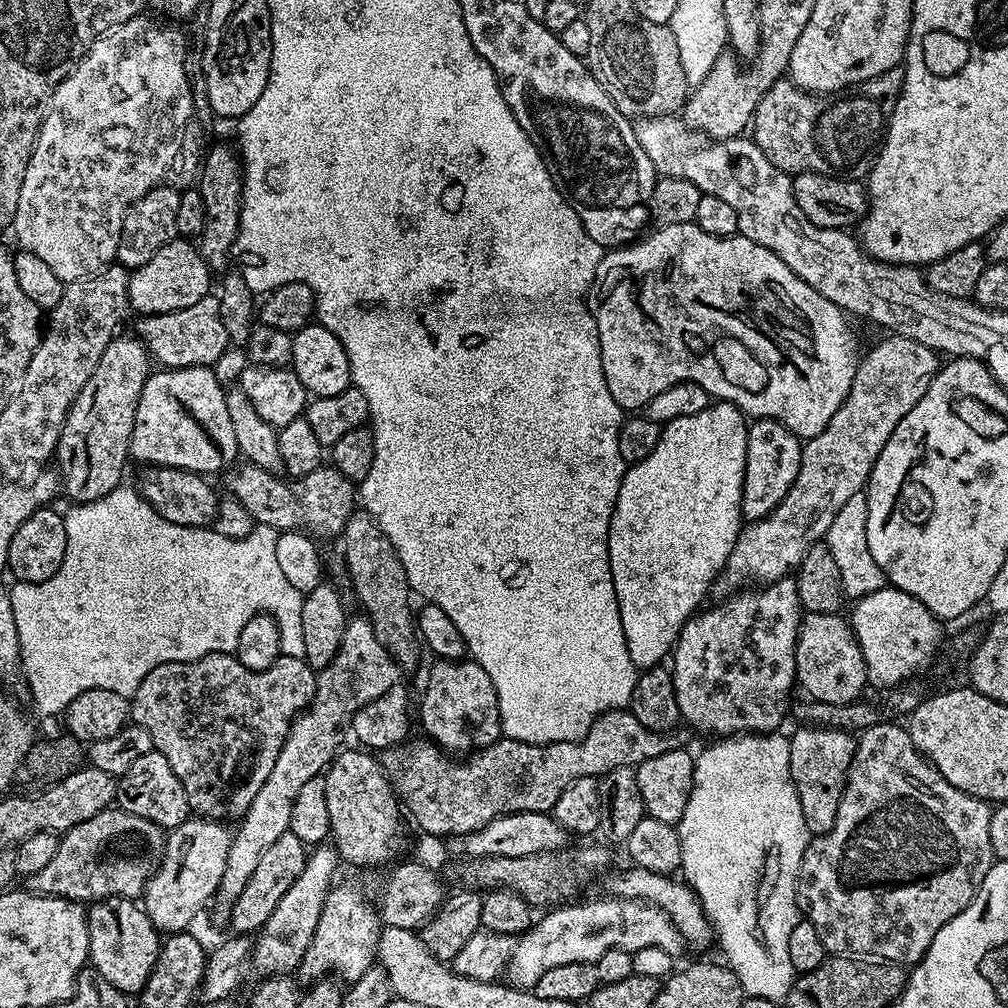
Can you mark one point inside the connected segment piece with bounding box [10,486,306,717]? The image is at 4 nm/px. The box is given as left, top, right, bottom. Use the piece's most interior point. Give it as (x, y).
(134, 591)

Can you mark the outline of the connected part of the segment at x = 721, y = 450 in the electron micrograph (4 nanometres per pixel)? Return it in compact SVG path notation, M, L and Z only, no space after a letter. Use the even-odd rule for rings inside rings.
M723 402L709 403L706 410L698 414L686 414L686 418L674 418L660 429L656 445L650 449L630 470L625 471L624 486L618 490L616 505L612 511L612 521L608 531L608 561L610 574L616 582L616 597L618 598L618 614L622 618L622 630L626 634L626 650L630 650L630 662L634 662L637 670L655 668L661 663L664 655L667 657L673 651L680 631L688 620L698 612L700 603L707 592L713 591L717 576L723 572L726 562L736 545L742 527L742 490L744 489L744 471L746 470L746 448L748 446L748 426L740 409L733 404Z

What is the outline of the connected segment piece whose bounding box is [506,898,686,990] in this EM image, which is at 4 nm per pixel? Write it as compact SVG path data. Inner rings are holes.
M607 899L556 908L541 920L539 917L516 940L506 969L507 983L515 988L535 989L538 978L542 978L542 974L553 966L566 966L570 962L596 965L598 958L611 948L634 953L646 950L646 946L658 946L658 950L666 950L666 954L674 958L680 958L686 951L680 931L658 906L647 904L644 900Z

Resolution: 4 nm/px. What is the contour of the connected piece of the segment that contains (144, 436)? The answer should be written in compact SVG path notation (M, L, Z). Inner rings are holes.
M190 365L188 368L156 370L149 375L138 398L132 437L129 440L128 450L133 461L141 460L140 464L144 466L220 474L237 459L234 426L230 423L230 414L224 401L226 392L220 389L220 380L212 371L211 367Z

